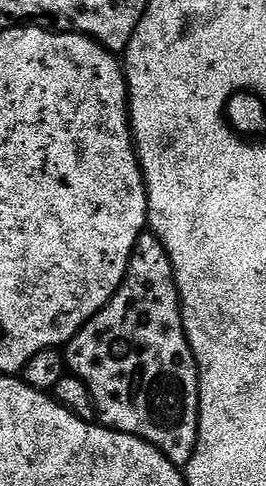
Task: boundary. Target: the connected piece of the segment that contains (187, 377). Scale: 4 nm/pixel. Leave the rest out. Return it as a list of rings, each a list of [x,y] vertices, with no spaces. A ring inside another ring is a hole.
[[[144,233],[138,238],[122,286],[65,344],[64,358],[67,368],[88,385],[105,426],[154,444],[179,469],[185,468],[198,448],[198,362],[186,340],[174,266],[158,235]]]

